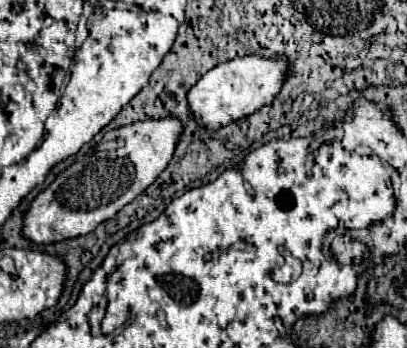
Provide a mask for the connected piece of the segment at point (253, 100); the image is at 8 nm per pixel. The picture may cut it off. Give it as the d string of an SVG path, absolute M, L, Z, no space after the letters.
M246 54L246 56L232 58L228 62L214 66L198 80L198 84L192 86L192 90L188 92L190 110L208 128L226 126L238 118L244 118L260 110L262 106L272 104L278 92L282 90L282 84L288 80L290 72L292 72L292 60L284 54L276 54L268 58Z

